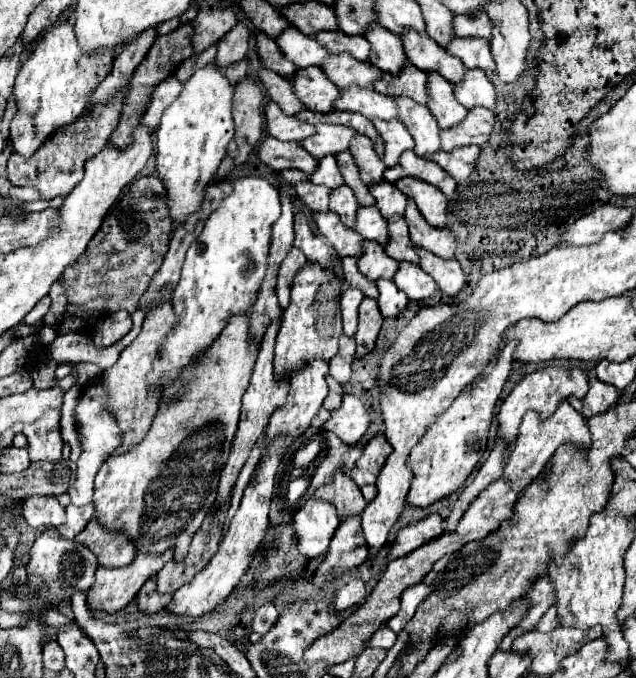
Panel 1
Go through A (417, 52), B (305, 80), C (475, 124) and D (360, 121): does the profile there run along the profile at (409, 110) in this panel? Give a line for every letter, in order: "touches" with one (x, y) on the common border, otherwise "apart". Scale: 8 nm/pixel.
A: apart
B: apart
C: touches (440, 139)
D: apart

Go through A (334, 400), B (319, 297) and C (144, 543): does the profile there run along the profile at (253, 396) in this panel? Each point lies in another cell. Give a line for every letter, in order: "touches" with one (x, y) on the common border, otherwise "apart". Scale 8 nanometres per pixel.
A: apart
B: touches (273, 351)
C: touches (237, 423)

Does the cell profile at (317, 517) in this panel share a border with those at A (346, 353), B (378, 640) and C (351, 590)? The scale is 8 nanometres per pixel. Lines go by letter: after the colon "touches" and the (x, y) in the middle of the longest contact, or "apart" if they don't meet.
A: apart
B: apart
C: apart

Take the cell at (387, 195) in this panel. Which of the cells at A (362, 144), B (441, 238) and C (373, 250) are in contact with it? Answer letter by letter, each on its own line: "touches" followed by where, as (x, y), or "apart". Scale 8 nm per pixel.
A: touches (377, 183)
B: touches (405, 207)
C: apart

